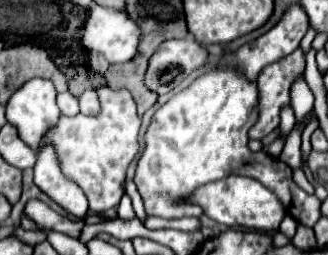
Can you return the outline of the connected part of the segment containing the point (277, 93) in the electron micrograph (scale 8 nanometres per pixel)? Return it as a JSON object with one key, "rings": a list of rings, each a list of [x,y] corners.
{"rings":[[[297,48],[293,54],[265,66],[259,72],[259,120],[249,132],[251,138],[263,140],[273,130],[277,130],[281,122],[281,108],[291,104],[291,84],[305,70],[305,54]]]}

